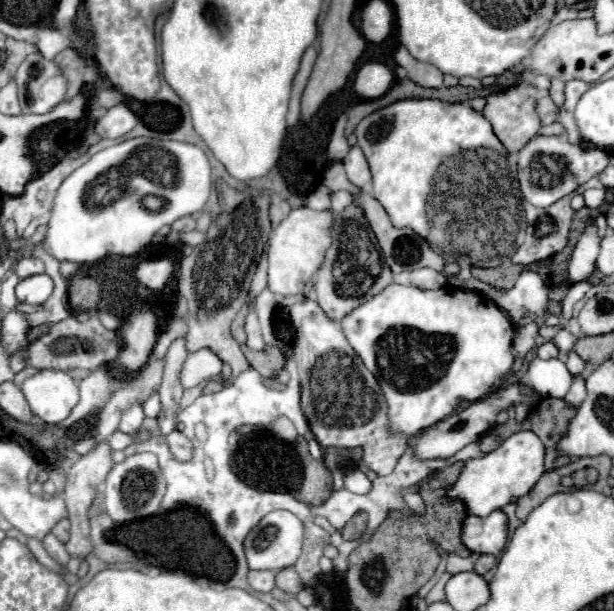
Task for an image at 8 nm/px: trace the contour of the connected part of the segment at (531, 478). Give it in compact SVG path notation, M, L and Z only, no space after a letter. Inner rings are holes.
M520 431L508 437L498 449L478 459L468 459L454 485L446 489L450 499L458 499L466 505L470 515L486 517L508 503L516 503L526 495L544 473L544 445L532 431Z

